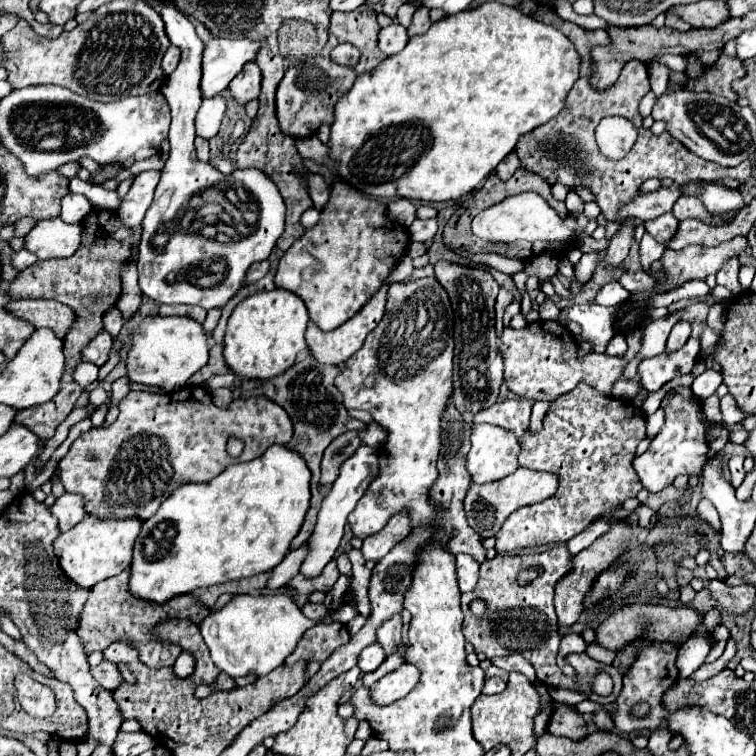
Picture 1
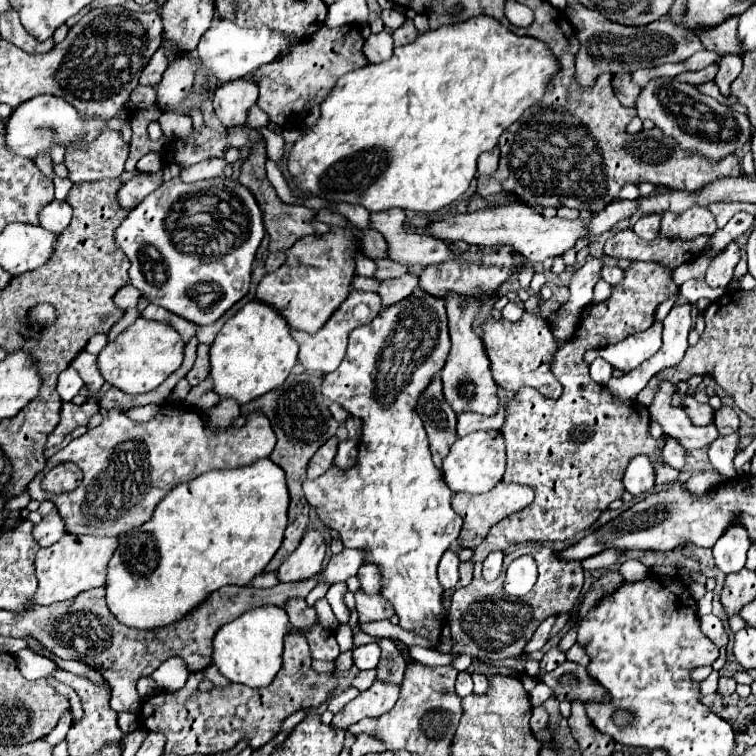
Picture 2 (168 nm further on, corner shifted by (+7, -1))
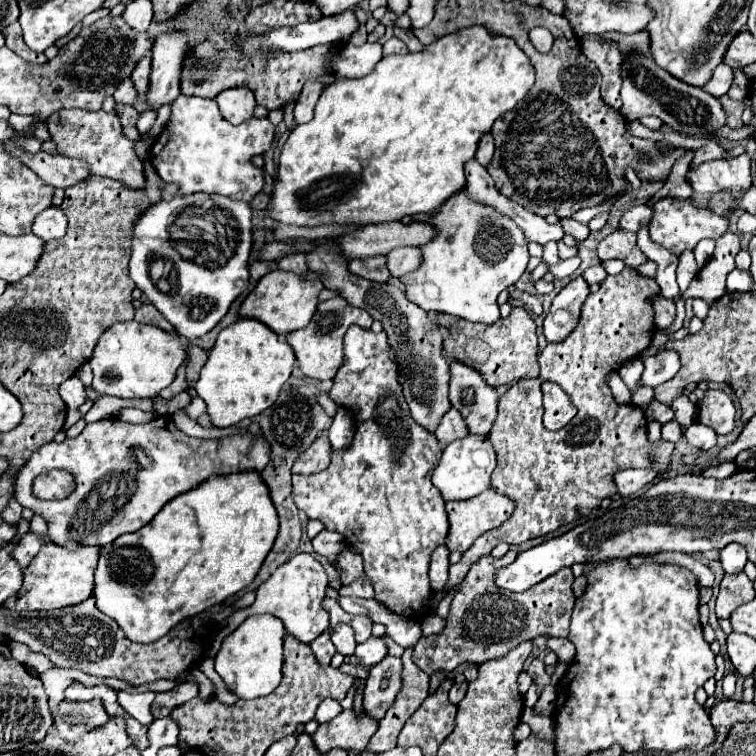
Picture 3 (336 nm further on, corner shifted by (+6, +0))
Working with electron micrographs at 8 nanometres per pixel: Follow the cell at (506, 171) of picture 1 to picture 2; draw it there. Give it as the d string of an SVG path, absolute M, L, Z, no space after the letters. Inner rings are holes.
M498 147L478 157L478 175L492 175L498 169Z

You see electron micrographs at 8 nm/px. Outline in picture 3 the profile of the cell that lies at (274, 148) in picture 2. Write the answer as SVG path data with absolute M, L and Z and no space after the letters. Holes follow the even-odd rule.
M249 88L223 90L223 94L219 94L215 100L219 104L223 118L229 120L231 124L239 124L239 122L249 120L253 116L255 94Z

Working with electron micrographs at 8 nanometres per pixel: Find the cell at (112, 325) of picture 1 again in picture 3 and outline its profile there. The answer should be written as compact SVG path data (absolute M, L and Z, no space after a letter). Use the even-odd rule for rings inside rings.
M135 320L113 324L99 338L95 352L89 360L93 368L93 390L99 394L119 398L155 398L167 388L177 374L177 368L185 362L183 342L157 326L139 324Z

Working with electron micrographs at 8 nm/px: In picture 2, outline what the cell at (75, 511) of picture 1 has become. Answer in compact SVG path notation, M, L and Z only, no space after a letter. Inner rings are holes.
M54 509L50 511L36 527L34 527L34 539L40 543L40 547L48 547L56 543L66 533L66 527L62 525L60 513Z

